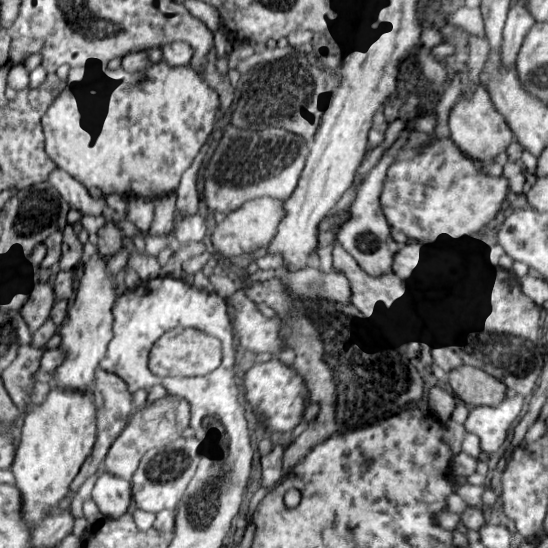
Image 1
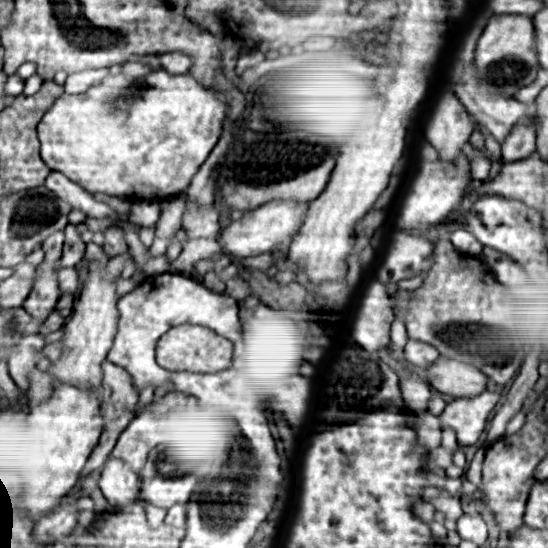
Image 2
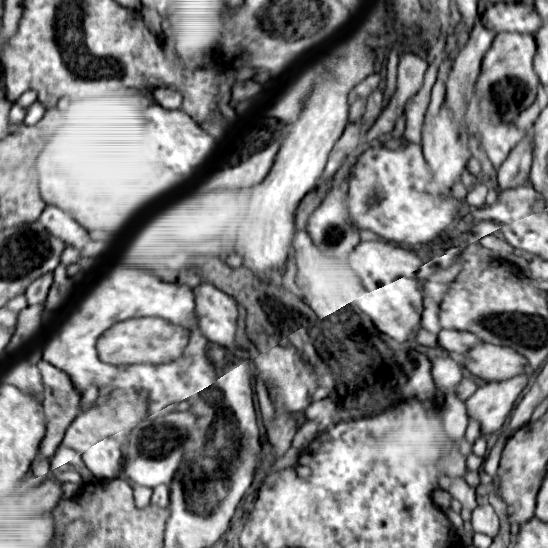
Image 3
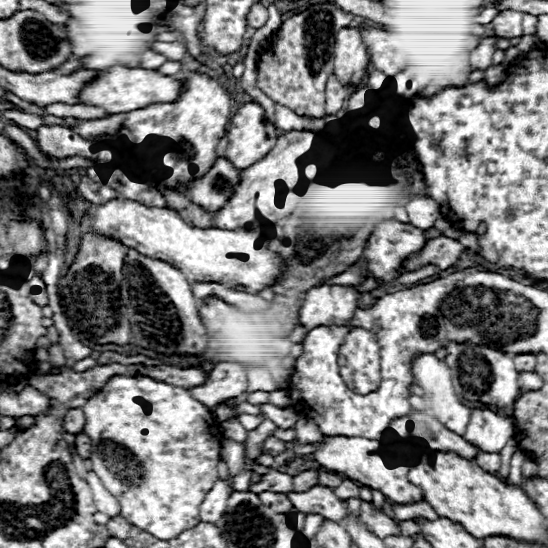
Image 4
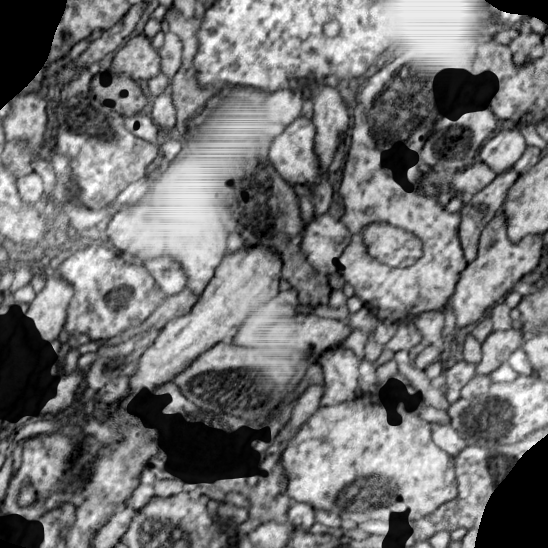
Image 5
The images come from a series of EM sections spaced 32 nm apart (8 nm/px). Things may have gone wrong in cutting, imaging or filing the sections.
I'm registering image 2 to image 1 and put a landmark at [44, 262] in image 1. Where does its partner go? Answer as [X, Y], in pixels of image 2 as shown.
[46, 260]

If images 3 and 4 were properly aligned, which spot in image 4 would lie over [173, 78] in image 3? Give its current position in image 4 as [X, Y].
[52, 416]

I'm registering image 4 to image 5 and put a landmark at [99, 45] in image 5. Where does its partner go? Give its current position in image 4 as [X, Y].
[385, 11]

